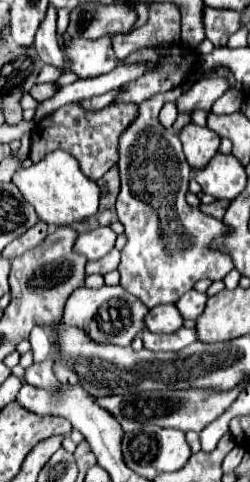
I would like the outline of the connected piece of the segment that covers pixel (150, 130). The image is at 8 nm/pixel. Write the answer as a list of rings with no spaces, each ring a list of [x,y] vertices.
[[[154,94],[140,104],[138,118],[120,138],[118,160],[122,190],[116,212],[128,238],[118,266],[120,286],[140,298],[148,308],[176,304],[198,280],[224,280],[234,268],[232,258],[216,252],[212,246],[216,238],[230,234],[230,226],[192,208],[184,198],[188,192],[190,166],[182,154],[178,136],[166,132],[158,122],[158,112],[166,102],[166,94]]]

